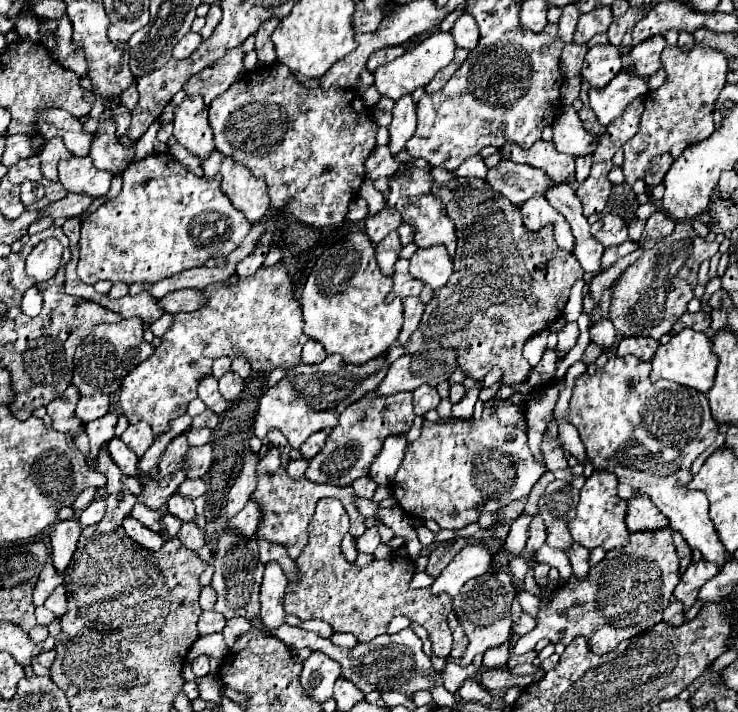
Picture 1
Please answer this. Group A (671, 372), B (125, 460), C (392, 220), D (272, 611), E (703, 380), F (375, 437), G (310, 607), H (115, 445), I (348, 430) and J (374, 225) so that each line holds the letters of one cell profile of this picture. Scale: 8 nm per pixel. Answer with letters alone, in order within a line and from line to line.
A E
B H
C J
D
F I
G

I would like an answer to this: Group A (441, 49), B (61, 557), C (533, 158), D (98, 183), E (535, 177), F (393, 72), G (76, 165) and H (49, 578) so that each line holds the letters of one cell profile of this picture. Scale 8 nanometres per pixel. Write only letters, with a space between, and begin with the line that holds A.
A F
B
C
D G
E
H

